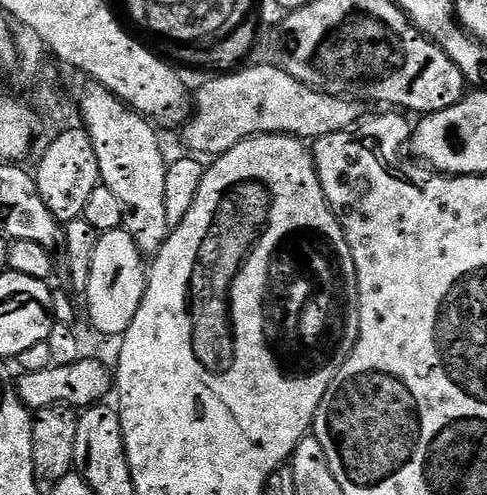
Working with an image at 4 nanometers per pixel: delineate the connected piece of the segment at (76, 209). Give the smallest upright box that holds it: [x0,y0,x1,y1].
[34,128,101,224]

